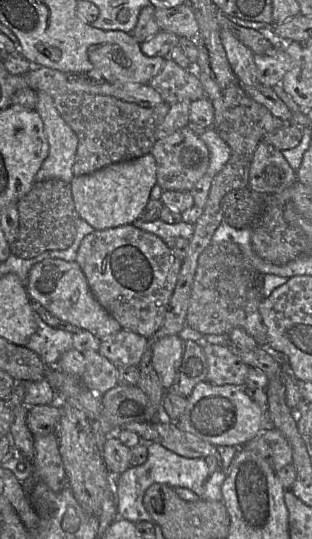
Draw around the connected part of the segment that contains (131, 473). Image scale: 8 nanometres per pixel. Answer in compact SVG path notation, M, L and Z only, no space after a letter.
M157 442L147 444L147 459L140 466L130 466L126 471L116 475L116 507L118 518L133 523L145 521L153 523L152 516L143 505L146 490L154 483L166 484L172 488L183 487L193 491L202 500L222 501L222 485L226 474L223 469L211 472L205 458L186 458L180 456Z

